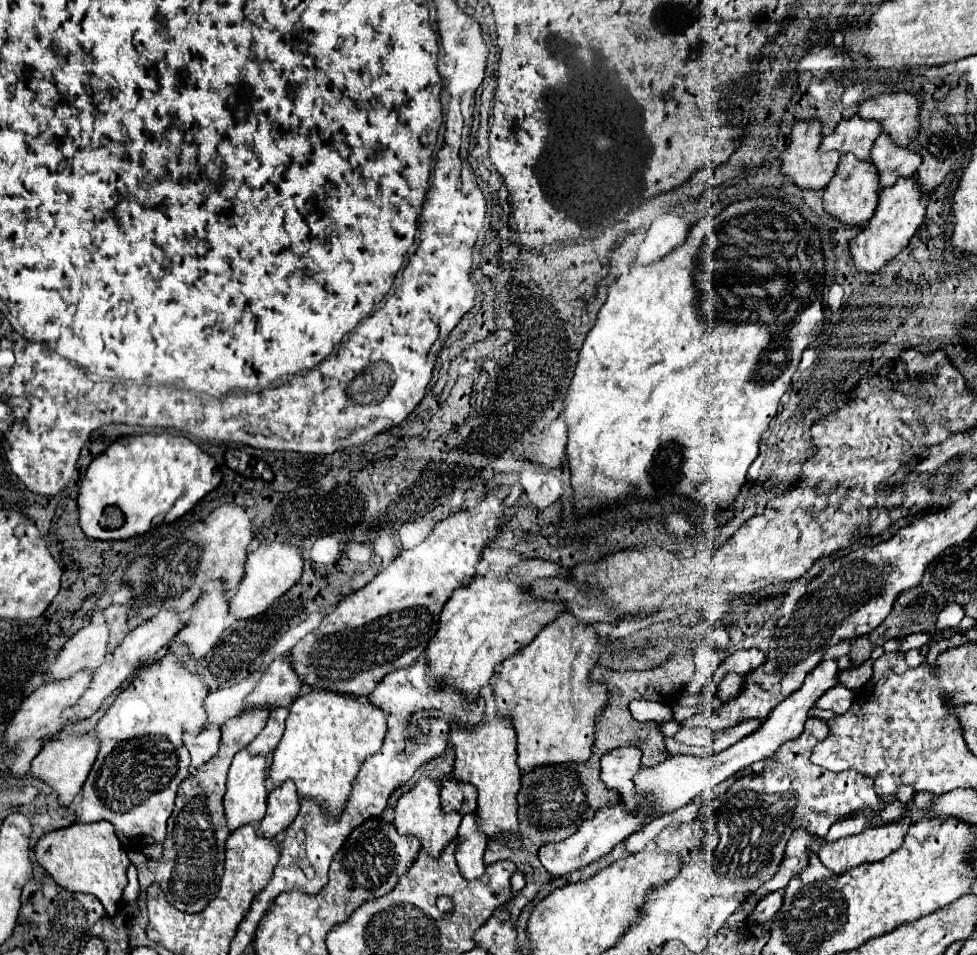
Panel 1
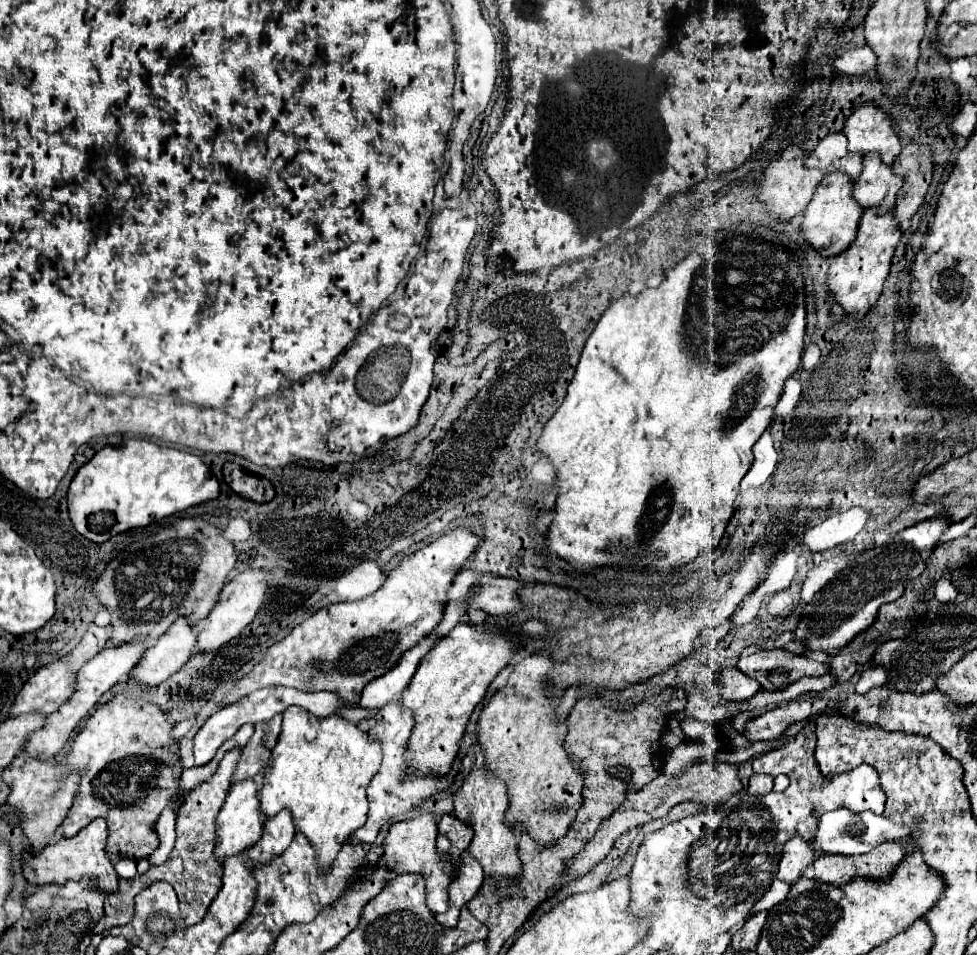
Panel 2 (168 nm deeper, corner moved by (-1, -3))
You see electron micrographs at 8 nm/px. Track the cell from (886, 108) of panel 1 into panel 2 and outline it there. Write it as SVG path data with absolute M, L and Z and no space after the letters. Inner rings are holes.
M874 103L858 105L844 125L848 137L848 151L852 153L880 153L886 163L902 149L902 139L894 129L894 121Z

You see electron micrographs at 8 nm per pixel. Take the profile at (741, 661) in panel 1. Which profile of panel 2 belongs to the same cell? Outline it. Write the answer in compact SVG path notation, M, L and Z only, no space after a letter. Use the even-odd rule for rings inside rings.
M758 649L748 657L740 657L738 669L770 691L794 683L804 675L818 677L830 671L828 663L812 661L784 649Z

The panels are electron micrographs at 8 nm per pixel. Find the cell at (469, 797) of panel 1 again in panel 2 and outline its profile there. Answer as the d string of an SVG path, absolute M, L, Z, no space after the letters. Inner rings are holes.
M448 813L442 815L438 821L438 851L450 855L452 863L458 863L460 851L464 851L468 847L472 839L472 827L464 821L460 821L456 815Z

